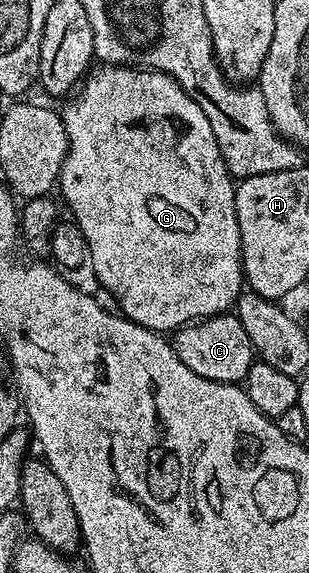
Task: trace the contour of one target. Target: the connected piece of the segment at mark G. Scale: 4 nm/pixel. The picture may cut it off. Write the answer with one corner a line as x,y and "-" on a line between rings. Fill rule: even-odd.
97,65
68,100
64,110
62,109
68,137
68,155
60,169
59,197
62,202
64,197
65,204
72,209
71,217
76,227
80,229
82,236
86,236
90,267
92,266
93,272
96,273
97,280
120,301
119,313
142,328
157,332
175,332
189,322
199,322
200,319
212,318
215,314
229,313
246,286
242,264
242,240
238,232
236,215
236,186
218,148
218,140
214,140
214,128
210,128
210,120
206,120
206,112
202,112
202,108
198,108
192,97
168,74
163,74
161,70
131,66

